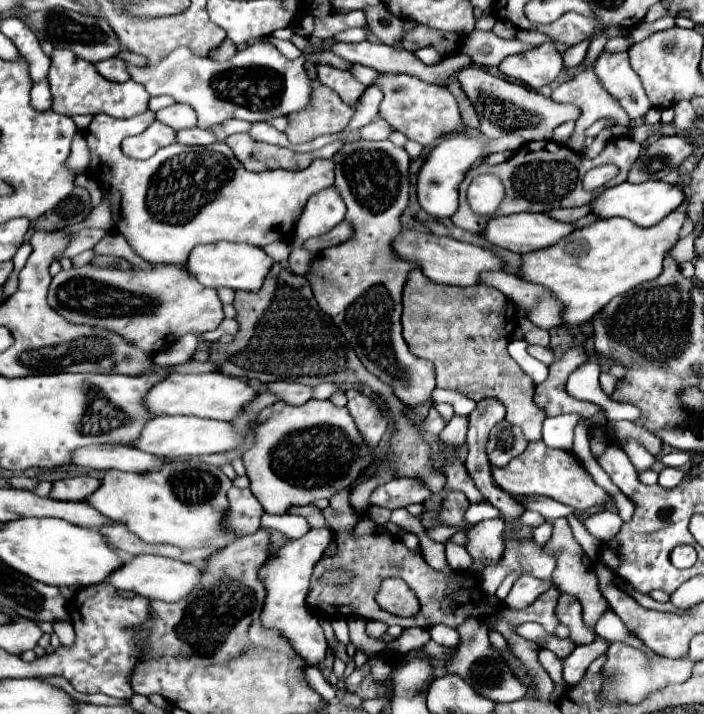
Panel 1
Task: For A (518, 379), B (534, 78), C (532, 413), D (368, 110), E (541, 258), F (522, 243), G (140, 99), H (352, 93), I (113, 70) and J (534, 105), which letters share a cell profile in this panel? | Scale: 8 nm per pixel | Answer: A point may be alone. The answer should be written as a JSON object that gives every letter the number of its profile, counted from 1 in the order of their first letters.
{"A":1,"B":2,"C":1,"D":3,"E":4,"F":5,"G":6,"H":7,"I":8,"J":9}

